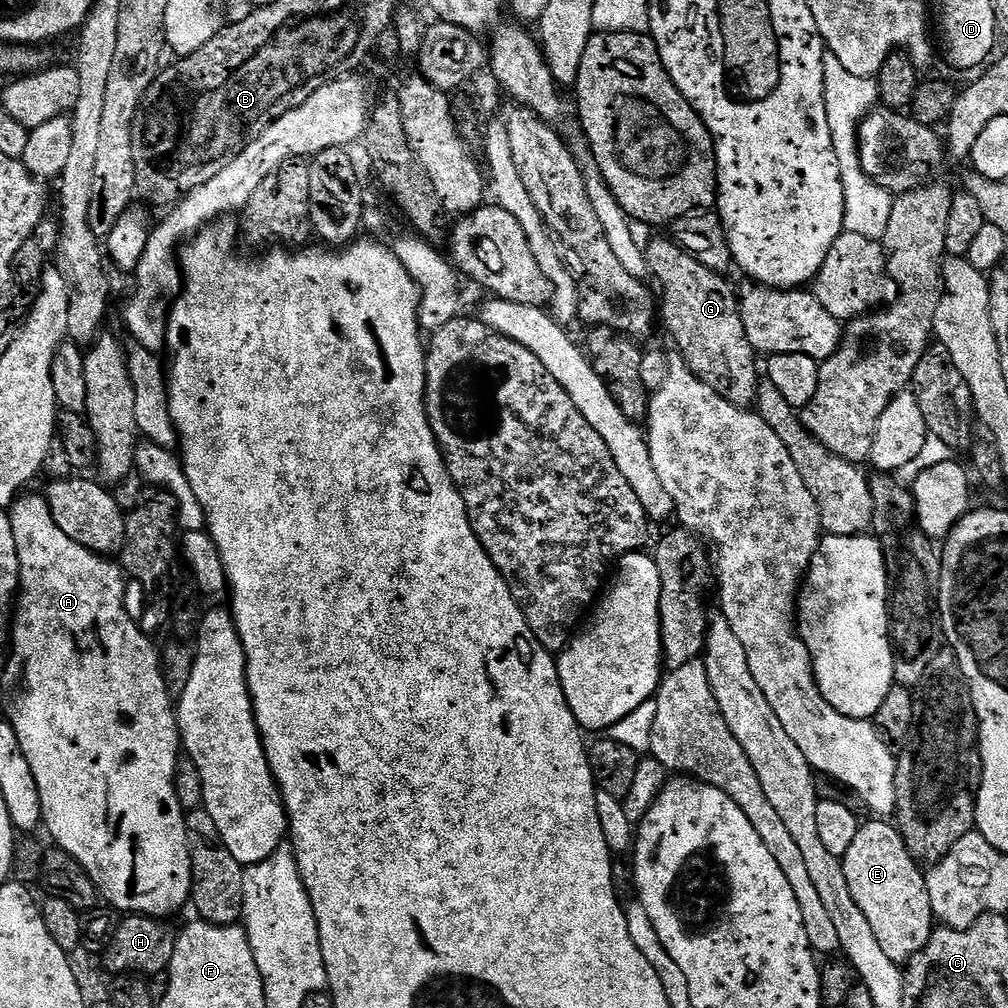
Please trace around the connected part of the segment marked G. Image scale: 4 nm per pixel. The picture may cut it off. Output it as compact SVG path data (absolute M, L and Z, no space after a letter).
M671 238L650 241L646 244L646 255L647 271L653 272L664 287L664 301L659 301L658 312L662 324L664 320L672 331L672 340L684 359L681 361L722 398L732 404L751 405L758 387L758 353L750 346L742 326L738 292L724 281L727 279L716 268L708 268Z

